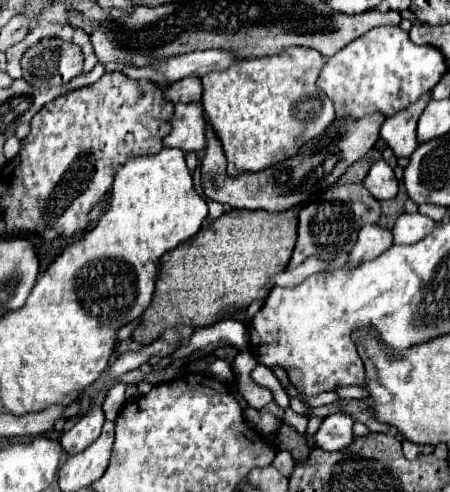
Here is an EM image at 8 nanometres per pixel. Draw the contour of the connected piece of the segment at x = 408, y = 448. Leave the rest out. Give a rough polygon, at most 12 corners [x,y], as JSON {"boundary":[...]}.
{"boundary":[[404,441],[404,457],[416,459],[418,455],[432,453],[432,445],[416,445]]}

